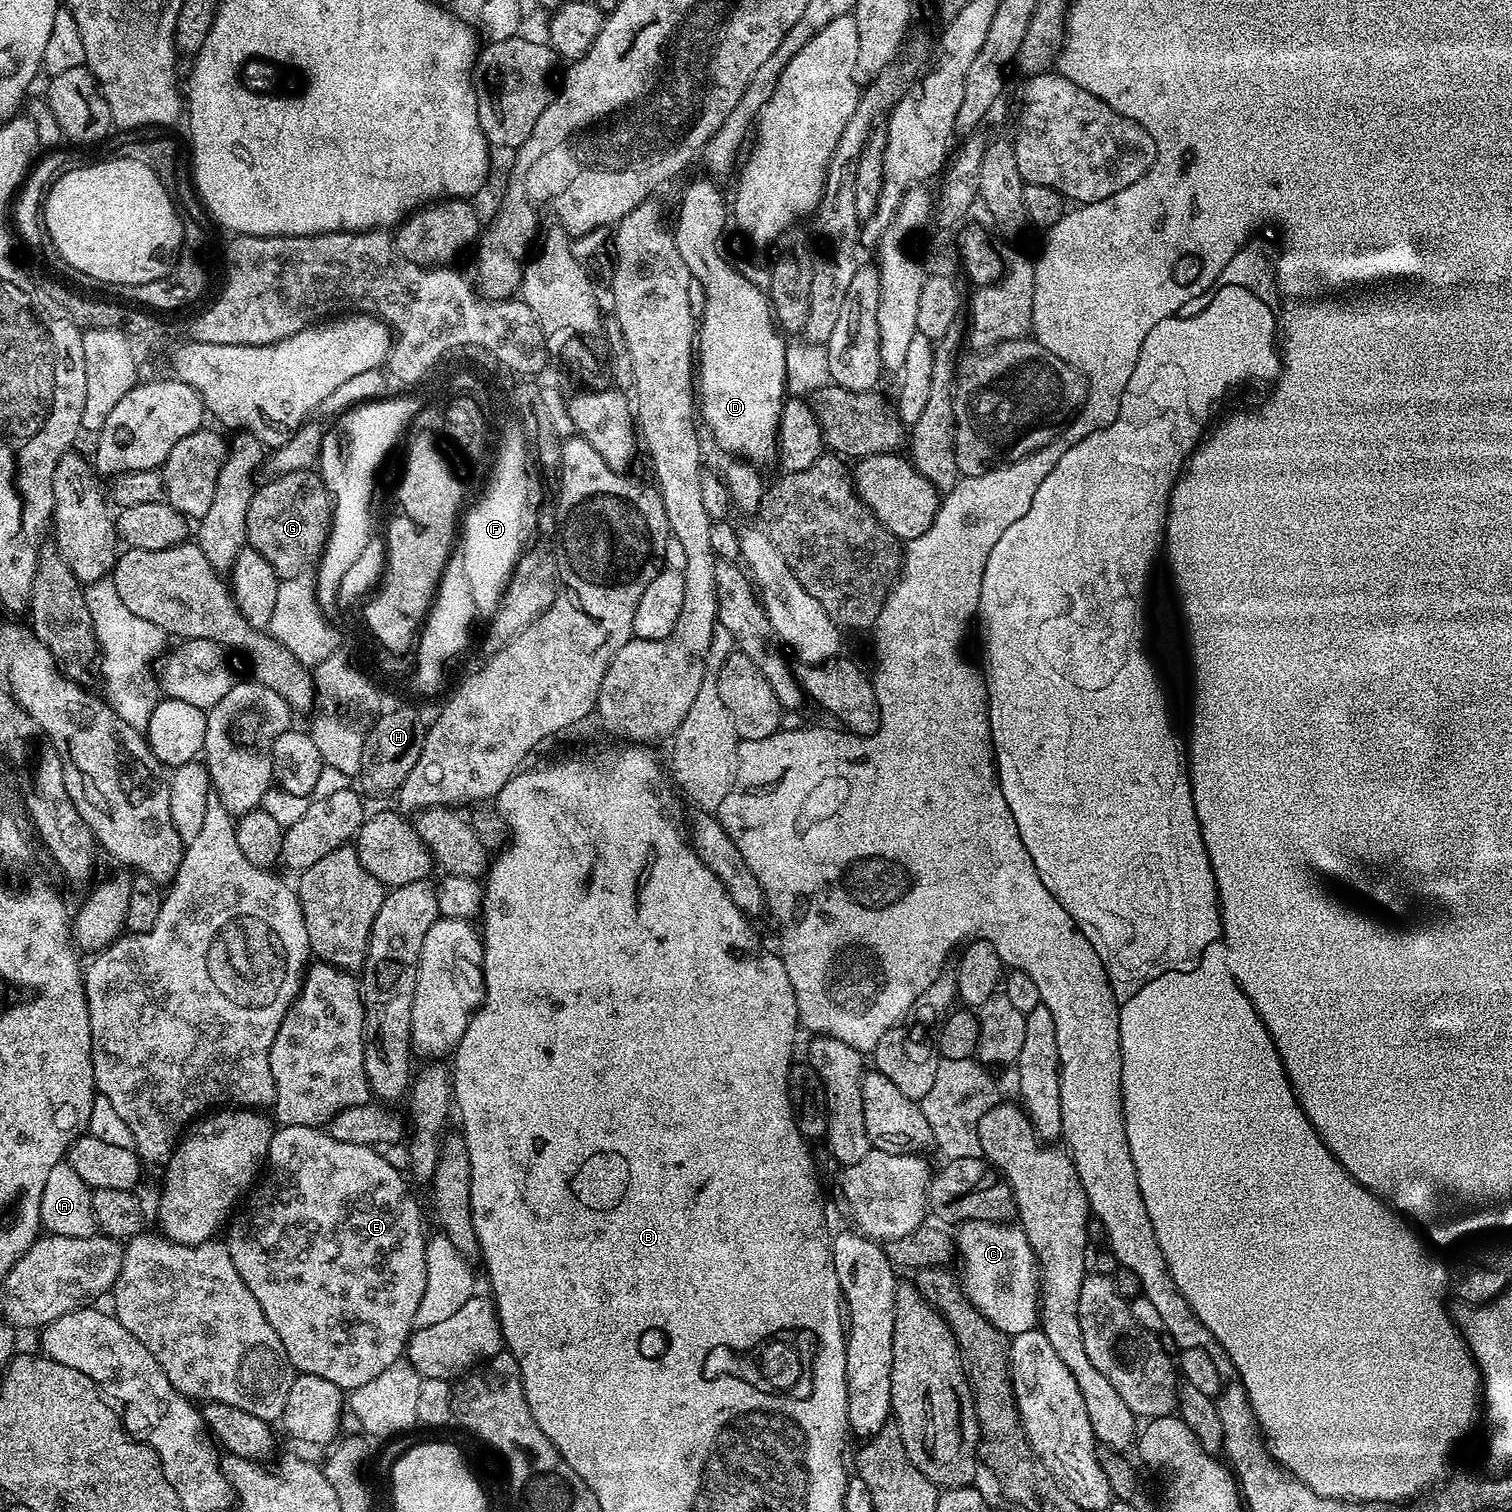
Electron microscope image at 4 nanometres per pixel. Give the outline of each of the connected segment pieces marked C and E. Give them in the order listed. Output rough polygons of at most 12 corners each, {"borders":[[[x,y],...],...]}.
{"borders":[[[959,1225],[964,1297],[1011,1338],[1038,1324],[1023,1230]],[[273,1131],[226,1247],[297,1373],[405,1355],[426,1290],[405,1173]]]}

